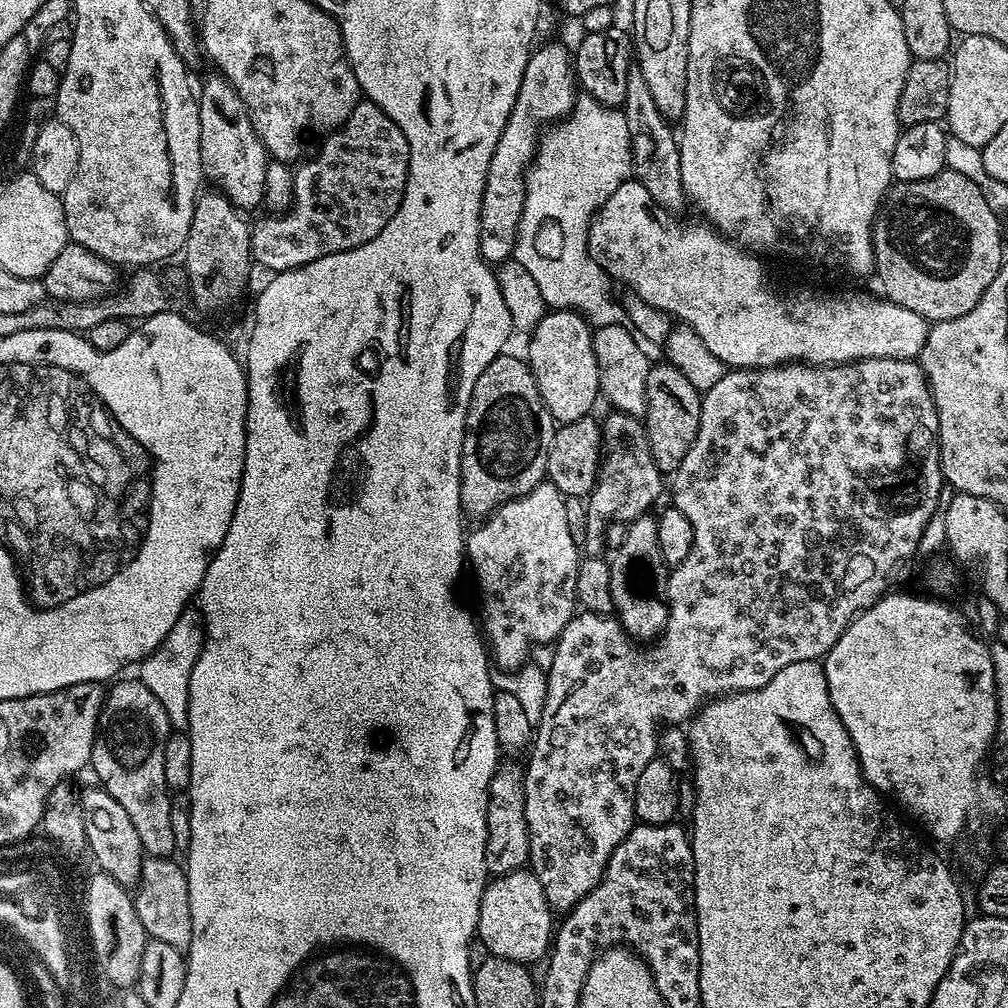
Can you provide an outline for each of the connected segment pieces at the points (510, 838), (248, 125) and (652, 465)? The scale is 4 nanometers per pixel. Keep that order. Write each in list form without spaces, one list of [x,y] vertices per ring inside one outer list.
[[[501,763],[496,769],[488,791],[486,810],[486,866],[489,877],[505,876],[528,864],[530,838],[526,822],[526,798],[524,797],[524,768],[516,764]]]
[[[211,74],[204,80],[204,85],[199,85],[198,88],[198,103],[200,106],[200,153],[202,154],[202,166],[204,167],[204,175],[210,181],[213,180],[215,187],[219,191],[223,192],[224,197],[233,204],[236,208],[241,210],[249,210],[248,208],[256,208],[264,200],[264,187],[268,184],[268,164],[270,165],[270,157],[266,149],[264,149],[264,143],[260,140],[258,134],[254,130],[252,125],[252,119],[248,113],[247,106],[242,102],[242,98],[238,94],[238,90],[234,90],[234,86],[230,81],[221,74]]]
[[[615,410],[609,413],[600,424],[602,441],[600,474],[592,491],[586,497],[588,521],[582,548],[588,556],[605,555],[606,533],[610,522],[637,520],[651,509],[648,507],[659,498],[660,491],[663,488],[665,491],[666,488],[666,480],[656,465],[643,419]]]

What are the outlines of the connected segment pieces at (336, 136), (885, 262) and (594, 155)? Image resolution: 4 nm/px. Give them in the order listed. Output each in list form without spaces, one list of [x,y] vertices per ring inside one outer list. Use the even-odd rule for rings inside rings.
[[[371,102],[356,104],[352,113],[346,118],[346,122],[340,125],[339,128],[327,133],[323,137],[322,143],[324,145],[321,146],[320,153],[309,164],[301,163],[299,165],[301,168],[292,176],[292,205],[289,206],[288,212],[282,213],[281,216],[268,216],[265,220],[260,220],[257,224],[253,223],[251,225],[252,237],[250,238],[250,246],[252,247],[253,261],[259,267],[261,264],[262,267],[269,268],[269,273],[288,272],[291,268],[301,268],[310,262],[318,262],[318,258],[326,258],[330,254],[354,250],[374,238],[378,238],[378,234],[382,234],[382,226],[386,226],[386,222],[390,222],[390,218],[394,218],[394,214],[402,202],[404,191],[406,190],[406,182],[408,181],[410,146],[406,142],[406,134],[402,134],[402,130],[398,130],[398,126],[378,105]]]
[[[947,170],[934,174],[925,180],[905,180],[903,182],[893,183],[888,189],[888,195],[885,196],[883,204],[880,205],[880,211],[876,214],[876,221],[872,223],[872,249],[876,259],[875,275],[880,275],[880,284],[884,287],[883,295],[891,300],[893,304],[902,306],[906,310],[914,310],[923,320],[935,322],[937,320],[949,320],[950,318],[962,318],[962,314],[970,314],[974,306],[986,294],[990,282],[994,282],[996,275],[1000,273],[1000,267],[1006,263],[1004,256],[1004,236],[1000,233],[1001,217],[994,210],[990,210],[986,198],[982,198],[982,190],[966,178],[966,174],[961,172],[949,172]]]
[[[577,95],[576,105],[567,117],[541,135],[536,158],[528,165],[528,174],[524,177],[526,198],[516,231],[514,260],[534,278],[549,309],[575,310],[588,318],[595,314],[596,280],[592,276],[580,276],[582,248],[581,245],[579,248],[576,244],[564,244],[564,228],[568,232],[576,232],[579,228],[581,231],[582,226],[592,221],[598,207],[596,184],[615,186],[623,184],[632,175],[632,143],[623,111],[599,104],[593,96]]]

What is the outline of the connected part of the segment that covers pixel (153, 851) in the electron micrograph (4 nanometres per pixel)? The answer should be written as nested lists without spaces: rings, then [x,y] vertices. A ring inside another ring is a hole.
[[[120,678],[115,681],[107,689],[106,695],[104,697],[104,705],[100,707],[100,720],[106,722],[106,720],[116,720],[113,722],[109,728],[101,727],[96,734],[96,741],[92,747],[92,759],[90,761],[91,771],[96,771],[94,774],[97,781],[105,779],[107,781],[108,787],[111,788],[110,794],[115,801],[120,801],[121,804],[124,804],[125,809],[128,809],[128,812],[131,812],[130,822],[134,822],[134,830],[138,830],[138,838],[142,842],[145,853],[149,857],[171,857],[173,853],[177,851],[173,827],[170,826],[170,808],[172,804],[172,796],[170,795],[170,789],[166,784],[165,775],[163,774],[163,751],[166,749],[166,742],[170,735],[170,725],[168,719],[166,718],[166,710],[162,710],[162,702],[158,702],[158,698],[154,698],[154,694],[150,694],[150,690],[146,690],[144,683],[138,678],[132,678],[132,680],[124,680],[125,678]]]

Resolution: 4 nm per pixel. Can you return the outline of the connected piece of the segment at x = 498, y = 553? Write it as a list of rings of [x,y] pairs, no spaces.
[[[550,482],[540,484],[524,496],[499,504],[492,513],[483,517],[476,529],[466,536],[466,560],[476,571],[476,584],[480,587],[480,604],[484,607],[482,632],[490,645],[490,656],[504,670],[516,670],[529,659],[528,651],[535,644],[548,644],[559,640],[564,628],[578,611],[576,579],[582,552],[570,538],[566,522],[566,497]]]

